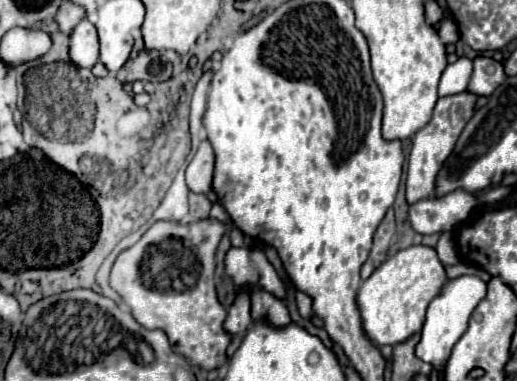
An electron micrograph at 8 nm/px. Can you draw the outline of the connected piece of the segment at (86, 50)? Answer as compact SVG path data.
M80 20L80 24L74 28L70 36L70 58L74 64L92 68L98 60L98 34L90 20Z

